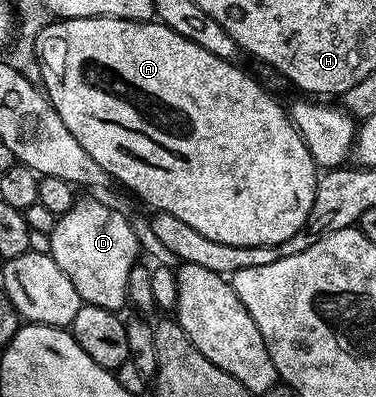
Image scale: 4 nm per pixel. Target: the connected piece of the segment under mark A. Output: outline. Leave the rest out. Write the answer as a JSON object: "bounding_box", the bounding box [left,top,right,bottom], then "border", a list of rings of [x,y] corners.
{"bounding_box":[35,17,319,247],"border":[[[66,17],[64,19],[50,20],[48,25],[41,30],[35,41],[35,52],[38,61],[41,63],[42,77],[40,84],[43,86],[44,92],[47,94],[47,100],[53,104],[53,109],[59,115],[59,119],[63,119],[63,123],[67,123],[67,131],[71,131],[71,135],[75,139],[79,139],[79,147],[83,147],[83,151],[87,151],[87,155],[91,155],[91,159],[95,159],[95,163],[99,163],[99,167],[103,167],[103,171],[113,178],[118,186],[126,185],[135,196],[141,201],[146,201],[150,205],[150,210],[158,213],[170,213],[175,215],[175,219],[183,219],[183,223],[187,223],[187,227],[195,227],[195,231],[199,231],[199,235],[207,235],[207,239],[215,239],[215,243],[225,243],[234,245],[235,247],[259,247],[260,245],[278,245],[284,241],[289,241],[291,235],[302,232],[306,228],[309,212],[315,203],[315,195],[317,194],[317,179],[319,176],[319,167],[313,161],[311,151],[305,146],[305,141],[301,138],[301,132],[293,123],[293,118],[285,109],[276,101],[274,94],[266,89],[264,85],[260,85],[254,77],[248,72],[245,73],[232,60],[216,57],[211,55],[211,51],[203,51],[203,47],[199,47],[199,43],[191,43],[187,39],[183,39],[183,35],[179,35],[175,31],[171,31],[171,27],[161,24],[160,21],[154,19],[151,21],[129,21],[126,17]]]}

